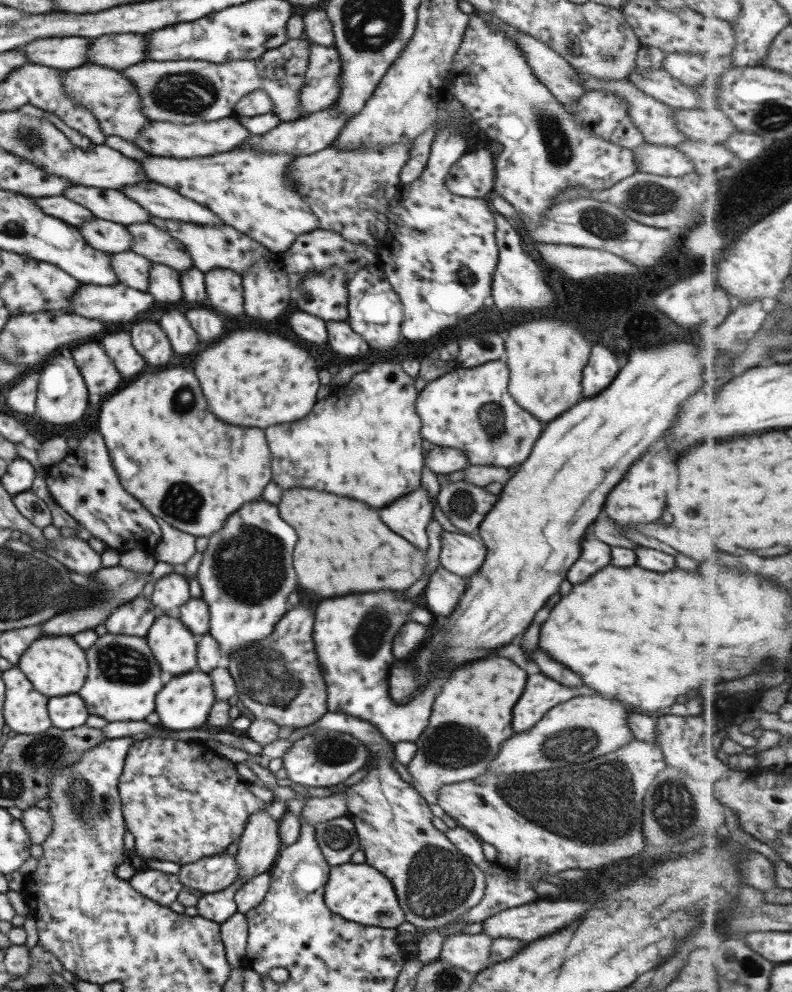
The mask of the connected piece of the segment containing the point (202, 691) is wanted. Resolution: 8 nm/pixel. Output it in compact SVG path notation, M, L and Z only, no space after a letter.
M195 669L191 672L185 672L181 676L173 676L161 692L155 696L155 714L159 716L159 722L163 728L169 730L191 730L199 728L203 722L206 722L209 709L216 699L211 680L207 673Z

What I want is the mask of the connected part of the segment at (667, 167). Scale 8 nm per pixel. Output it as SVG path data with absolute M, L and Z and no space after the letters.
M641 143L632 156L637 161L635 170L639 173L676 177L694 171L693 164L676 147Z

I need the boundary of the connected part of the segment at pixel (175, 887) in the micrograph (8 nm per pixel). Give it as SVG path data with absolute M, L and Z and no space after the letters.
M138 870L127 881L141 896L164 907L175 901L182 889L178 875L162 873L158 870Z

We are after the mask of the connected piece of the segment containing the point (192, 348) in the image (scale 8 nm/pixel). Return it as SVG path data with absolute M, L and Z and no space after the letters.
M171 308L165 314L161 314L158 325L161 326L160 329L169 338L171 348L173 348L175 354L199 352L197 334L193 332L193 328L187 324L185 316L177 308Z

